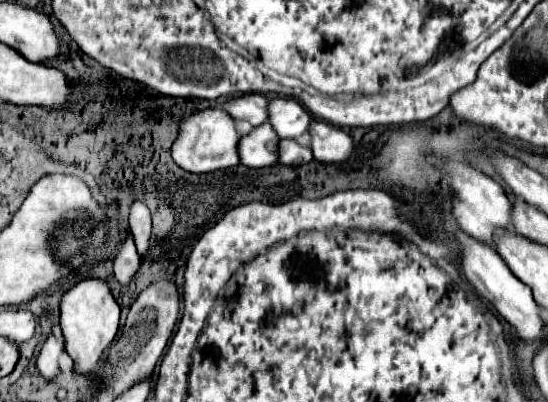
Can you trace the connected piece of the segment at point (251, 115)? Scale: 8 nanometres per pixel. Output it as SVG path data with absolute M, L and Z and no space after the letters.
M247 93L243 97L233 97L223 103L223 111L229 113L233 119L245 119L253 127L267 121L267 105L269 99L259 93Z

